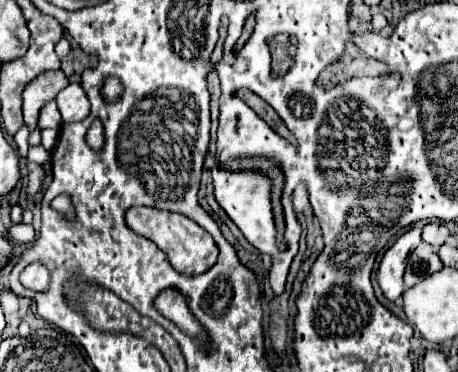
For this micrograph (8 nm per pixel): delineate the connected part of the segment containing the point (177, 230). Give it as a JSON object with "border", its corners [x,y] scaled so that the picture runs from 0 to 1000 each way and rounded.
{"border":[[[290,554],[273,570],[273,602],[295,629],[343,656],[343,667],[365,683],[365,699],[369,699],[373,715],[395,737],[428,742],[469,710],[474,661],[469,661],[465,640],[456,640],[456,629],[448,629],[421,591],[413,591],[413,586],[386,575],[386,570]]]}

